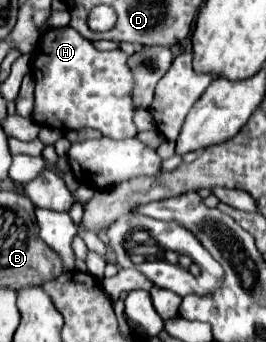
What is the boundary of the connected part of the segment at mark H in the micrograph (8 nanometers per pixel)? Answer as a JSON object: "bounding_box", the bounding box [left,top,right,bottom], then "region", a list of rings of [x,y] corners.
{"bounding_box":[29,26,137,138],"region":[[[71,26],[45,30],[31,52],[29,64],[35,78],[33,120],[39,126],[61,132],[95,128],[111,138],[137,136],[137,126],[133,122],[133,72],[129,70],[127,60],[129,56],[123,50],[97,50]]]}

